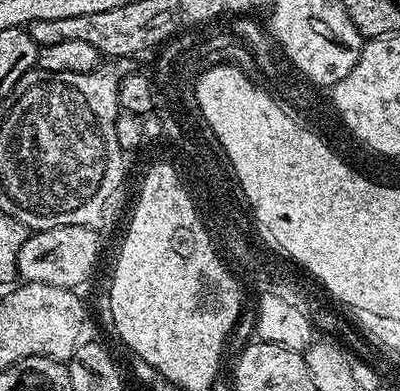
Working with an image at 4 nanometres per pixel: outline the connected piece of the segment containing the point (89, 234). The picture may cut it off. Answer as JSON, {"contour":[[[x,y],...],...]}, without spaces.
{"contour":[[[57,226],[29,234],[18,254],[17,274],[25,282],[76,289],[94,271],[100,253],[100,239],[93,226]]]}

